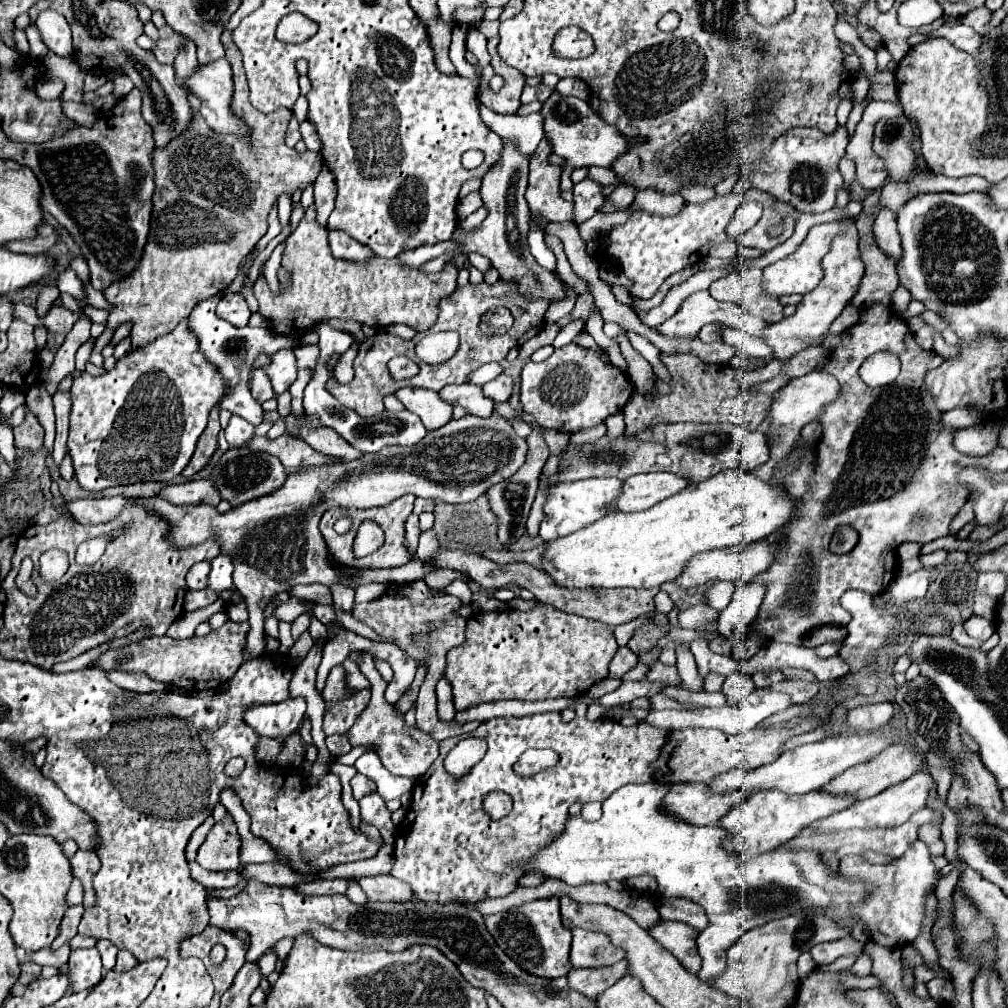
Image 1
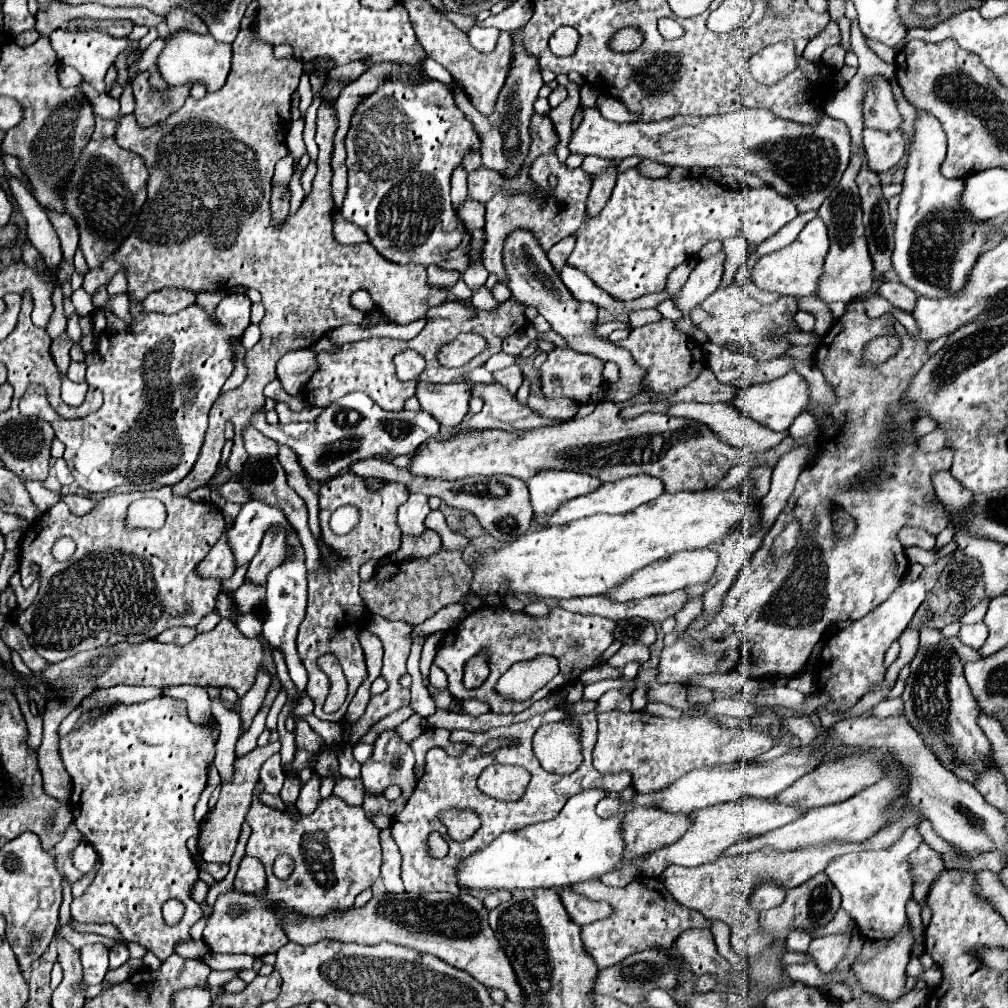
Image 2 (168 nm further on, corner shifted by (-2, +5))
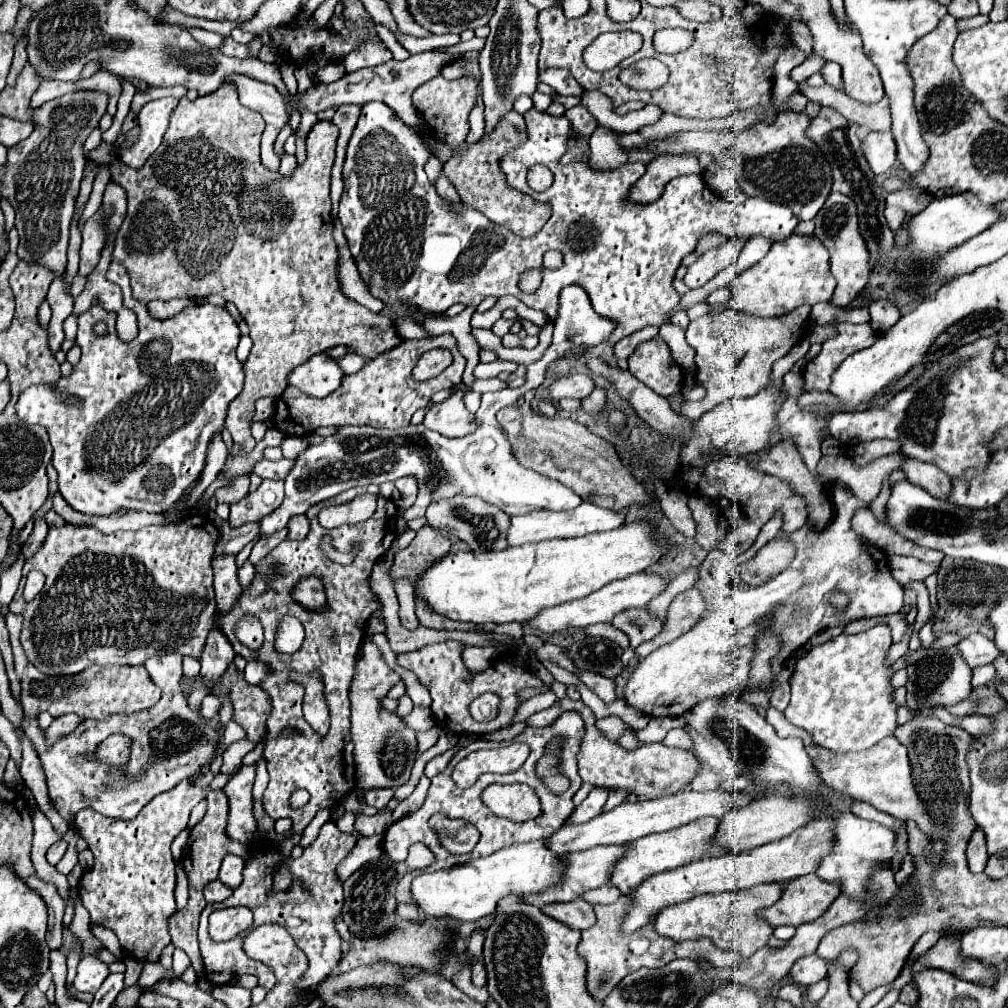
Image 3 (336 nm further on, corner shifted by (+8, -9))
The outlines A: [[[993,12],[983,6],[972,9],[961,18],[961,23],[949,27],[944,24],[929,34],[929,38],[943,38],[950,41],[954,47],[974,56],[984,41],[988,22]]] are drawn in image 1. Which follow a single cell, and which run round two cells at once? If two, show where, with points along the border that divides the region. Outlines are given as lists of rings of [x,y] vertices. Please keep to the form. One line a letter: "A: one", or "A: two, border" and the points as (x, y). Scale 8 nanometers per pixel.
A: two, border (960, 23), (966, 24), (983, 35)

